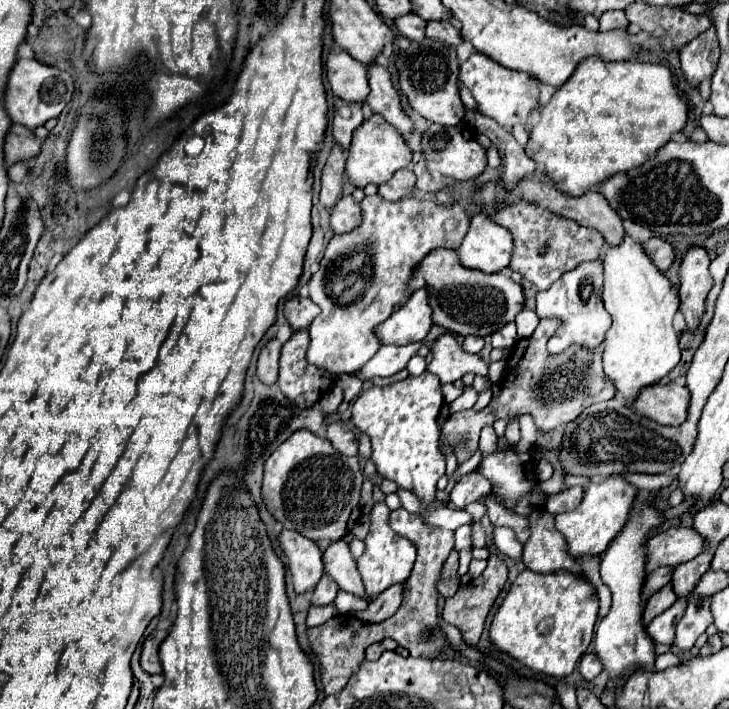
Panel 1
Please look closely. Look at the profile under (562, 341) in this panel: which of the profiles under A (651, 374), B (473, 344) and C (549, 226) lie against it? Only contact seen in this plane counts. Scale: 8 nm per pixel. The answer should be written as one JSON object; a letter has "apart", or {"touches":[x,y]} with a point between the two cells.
{"A":{"touches":[607,313]},"B":"apart","C":{"touches":[557,279]}}

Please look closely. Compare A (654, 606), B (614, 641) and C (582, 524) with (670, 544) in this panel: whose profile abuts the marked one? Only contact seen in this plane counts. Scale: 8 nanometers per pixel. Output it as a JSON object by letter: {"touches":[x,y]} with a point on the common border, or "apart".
{"A":"apart","B":{"touches":[644,556]},"C":"apart"}

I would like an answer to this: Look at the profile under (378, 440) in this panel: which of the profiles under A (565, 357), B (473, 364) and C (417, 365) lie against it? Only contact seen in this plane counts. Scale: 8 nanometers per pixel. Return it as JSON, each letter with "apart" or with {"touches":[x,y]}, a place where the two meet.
{"A":{"touches":[439,438]},"B":{"touches":[434,374]},"C":{"touches":[418,375]}}

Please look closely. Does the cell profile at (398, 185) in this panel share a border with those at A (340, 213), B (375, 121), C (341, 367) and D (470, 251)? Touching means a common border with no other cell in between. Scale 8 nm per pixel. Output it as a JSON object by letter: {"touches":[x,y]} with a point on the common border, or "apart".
{"A":"apart","B":{"touches":[393,174]},"C":{"touches":[391,200]},"D":"apart"}

